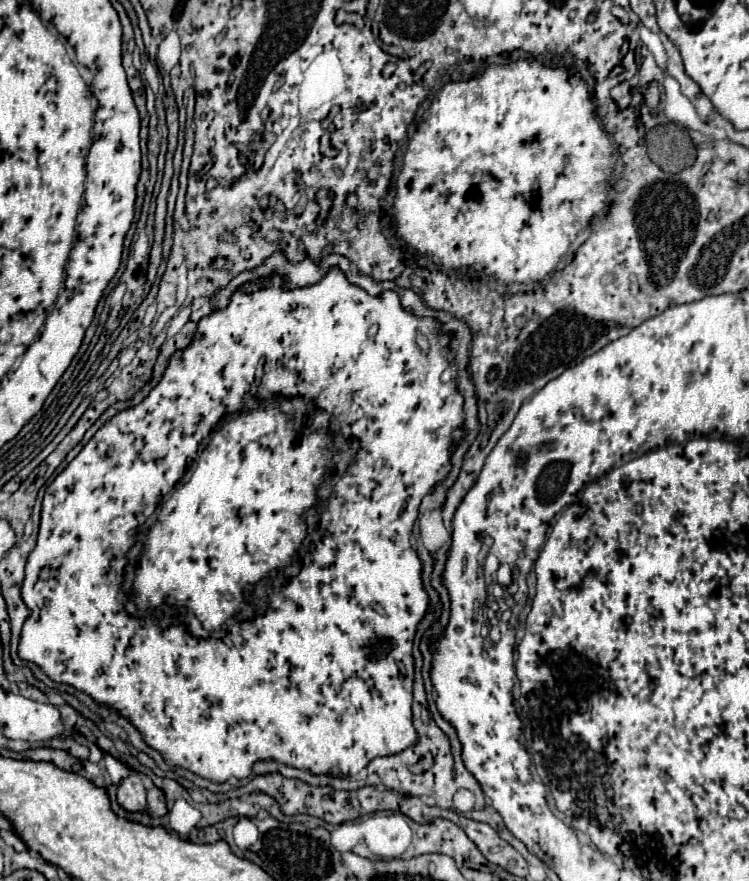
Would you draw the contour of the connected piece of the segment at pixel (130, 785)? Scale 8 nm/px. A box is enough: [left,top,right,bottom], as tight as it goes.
[118,774,146,812]

